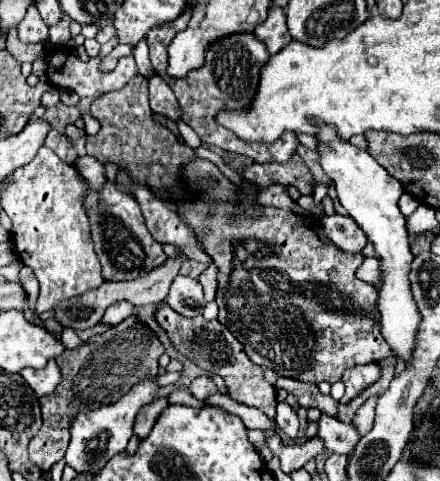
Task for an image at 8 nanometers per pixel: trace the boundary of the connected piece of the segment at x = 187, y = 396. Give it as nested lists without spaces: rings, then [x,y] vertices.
[[[188,389],[172,392],[168,395],[168,401],[170,404],[182,404],[197,410],[201,410],[205,406],[205,403],[194,398]]]

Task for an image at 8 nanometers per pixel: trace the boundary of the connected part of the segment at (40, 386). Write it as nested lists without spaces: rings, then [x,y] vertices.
[[[54,360],[48,362],[46,368],[36,370],[36,368],[26,368],[20,372],[24,376],[24,380],[30,384],[30,388],[38,394],[38,396],[48,396],[52,394],[52,390],[56,390],[56,386],[60,384],[60,368],[56,366]]]

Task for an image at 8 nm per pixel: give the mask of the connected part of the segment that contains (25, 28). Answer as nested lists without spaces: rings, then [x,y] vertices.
[[[30,4],[26,18],[20,22],[20,26],[18,26],[18,38],[22,42],[28,42],[28,44],[48,42],[48,26],[40,18],[36,4]]]

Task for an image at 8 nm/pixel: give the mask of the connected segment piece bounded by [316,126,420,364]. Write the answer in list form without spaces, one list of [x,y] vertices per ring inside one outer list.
[[[320,126],[320,132],[316,134],[320,140],[320,154],[322,154],[322,168],[324,172],[334,180],[338,200],[346,208],[348,216],[354,218],[354,222],[364,230],[368,240],[374,244],[376,254],[380,256],[380,282],[378,282],[378,302],[376,308],[380,312],[380,330],[384,340],[390,344],[396,358],[402,358],[406,364],[412,362],[412,352],[416,350],[416,334],[420,328],[420,310],[416,306],[416,300],[412,298],[412,284],[408,282],[408,270],[412,270],[412,248],[406,232],[406,218],[398,210],[398,198],[404,194],[402,184],[392,178],[366,150],[360,150],[352,146],[350,142],[340,142],[336,130],[332,126]]]

